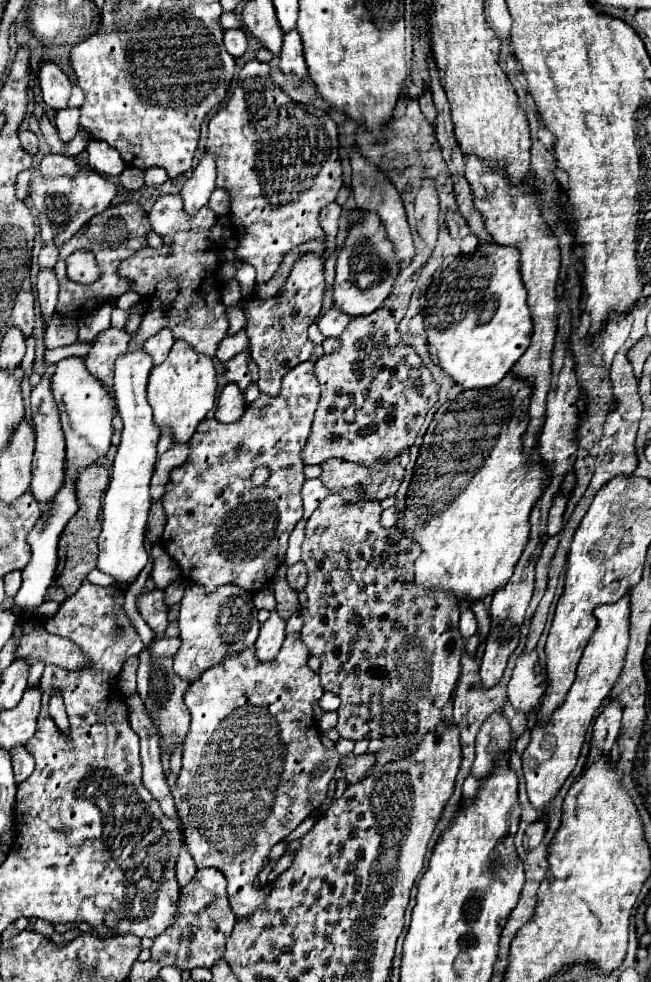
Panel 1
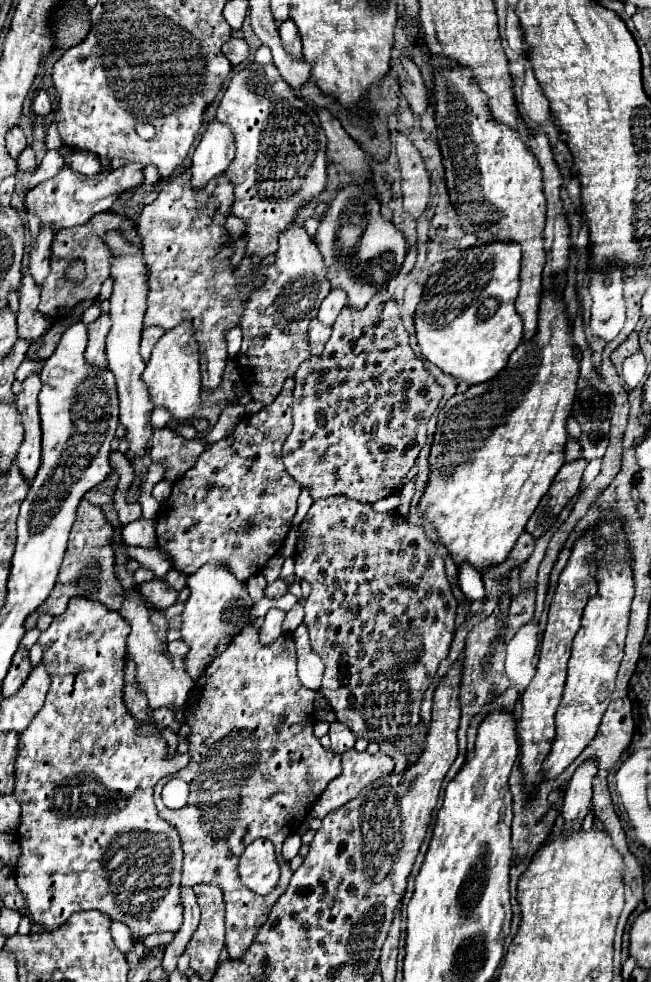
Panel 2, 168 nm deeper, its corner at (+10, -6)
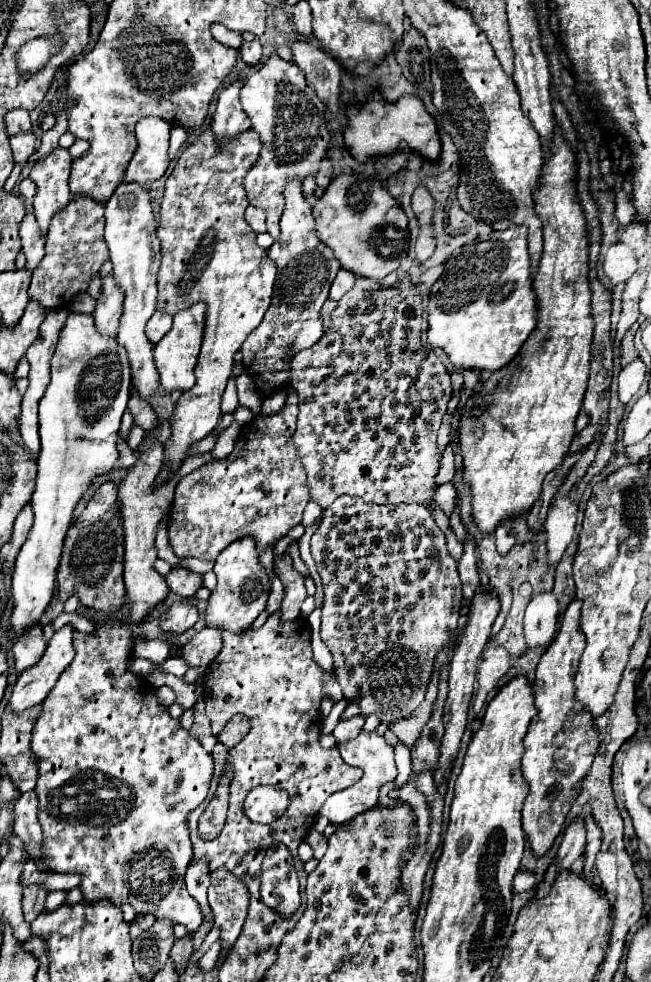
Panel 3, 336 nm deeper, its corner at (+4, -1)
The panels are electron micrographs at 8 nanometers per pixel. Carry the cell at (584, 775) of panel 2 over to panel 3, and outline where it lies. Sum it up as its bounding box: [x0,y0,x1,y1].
[556,820,586,872]

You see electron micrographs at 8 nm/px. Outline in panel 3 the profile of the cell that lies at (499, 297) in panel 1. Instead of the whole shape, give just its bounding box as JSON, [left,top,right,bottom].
[428,226,538,372]

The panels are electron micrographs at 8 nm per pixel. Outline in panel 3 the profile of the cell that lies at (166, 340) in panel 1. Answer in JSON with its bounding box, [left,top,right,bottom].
[146,312,172,344]

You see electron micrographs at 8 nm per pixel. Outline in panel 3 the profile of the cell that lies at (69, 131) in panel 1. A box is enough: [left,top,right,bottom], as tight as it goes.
[124,118,172,186]

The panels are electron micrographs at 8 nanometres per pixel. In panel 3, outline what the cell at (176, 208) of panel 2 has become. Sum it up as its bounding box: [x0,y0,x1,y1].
[154,128,276,488]

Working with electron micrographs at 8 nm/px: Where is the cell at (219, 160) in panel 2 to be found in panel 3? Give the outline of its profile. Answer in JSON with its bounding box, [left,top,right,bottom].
[212,78,250,140]

